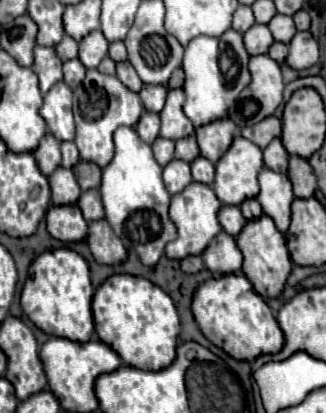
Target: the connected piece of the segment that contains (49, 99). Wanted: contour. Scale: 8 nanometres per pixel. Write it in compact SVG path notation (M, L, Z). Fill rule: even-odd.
M58 81L46 95L44 105L40 107L40 115L44 117L48 131L58 141L74 139L74 117L72 117L72 91L64 81Z

